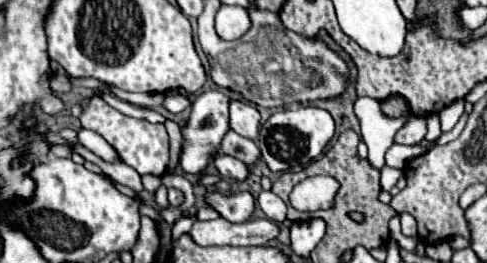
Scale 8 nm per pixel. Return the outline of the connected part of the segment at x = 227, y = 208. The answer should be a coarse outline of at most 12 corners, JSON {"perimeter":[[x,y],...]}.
{"perimeter":[[251,193],[219,195],[207,201],[231,223],[243,223],[255,209]]}

